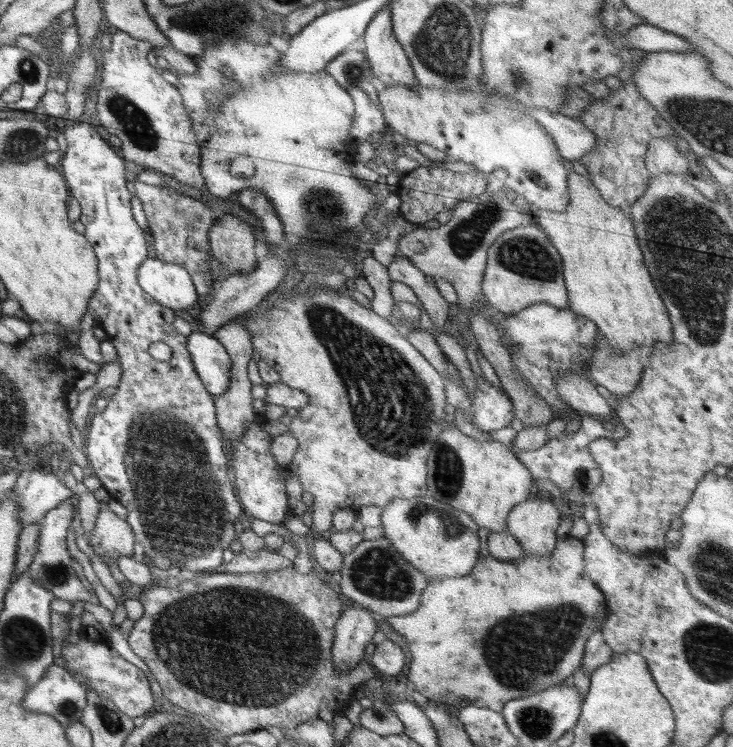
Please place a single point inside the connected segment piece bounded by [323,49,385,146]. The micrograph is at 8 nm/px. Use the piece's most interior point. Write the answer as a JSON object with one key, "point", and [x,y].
{"point":[348,69]}

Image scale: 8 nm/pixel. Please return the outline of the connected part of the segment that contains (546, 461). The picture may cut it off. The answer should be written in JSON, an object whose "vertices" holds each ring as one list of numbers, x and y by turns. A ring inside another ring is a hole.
{"vertices":[[582,415,581,419,581,428,576,430,572,435,563,432,560,436,552,437,552,439,546,441,544,446,535,451,514,450,518,460,530,471,534,484,536,480,546,478,546,480,554,482,563,492,570,490,574,484,580,482,582,476,592,470,592,468,597,467,597,462,592,458,590,452,588,452,588,444,590,442,596,440,596,438,618,440,627,436,626,428,619,423,616,425,615,430,610,432,610,430,604,428,604,420,601,418]]}

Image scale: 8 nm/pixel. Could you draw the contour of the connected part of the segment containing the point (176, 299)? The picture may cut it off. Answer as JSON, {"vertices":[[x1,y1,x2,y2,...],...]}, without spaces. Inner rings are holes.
{"vertices":[[147,258,138,267,138,284,155,302,170,309,197,307,198,293,190,273,179,263]]}

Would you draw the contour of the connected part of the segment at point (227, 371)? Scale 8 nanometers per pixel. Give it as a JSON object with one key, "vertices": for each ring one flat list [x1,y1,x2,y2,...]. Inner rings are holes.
{"vertices":[[192,331,187,337,186,350,204,388,212,396,224,394,231,381,232,366,224,346,211,334]]}

